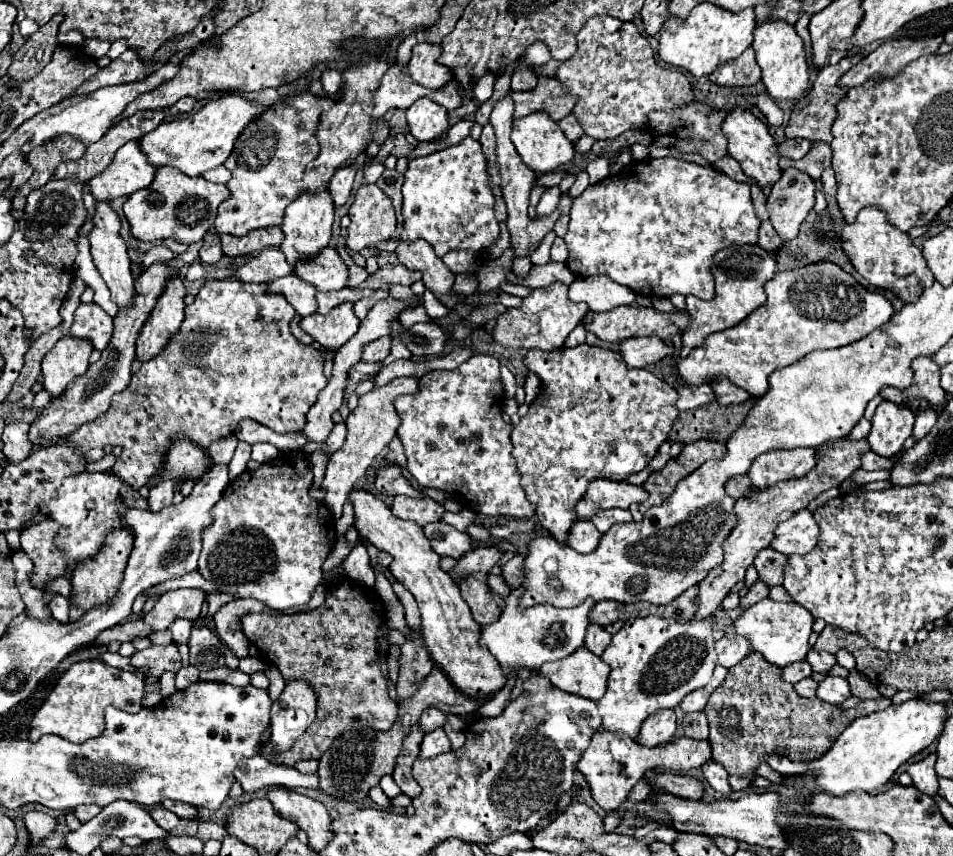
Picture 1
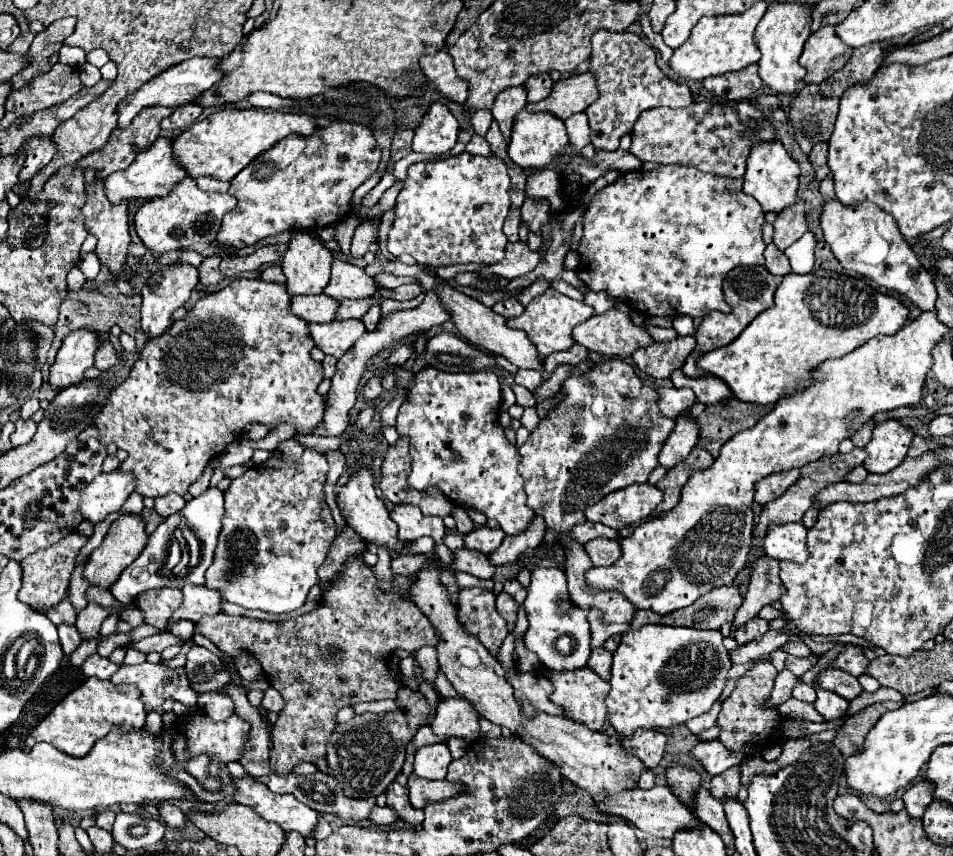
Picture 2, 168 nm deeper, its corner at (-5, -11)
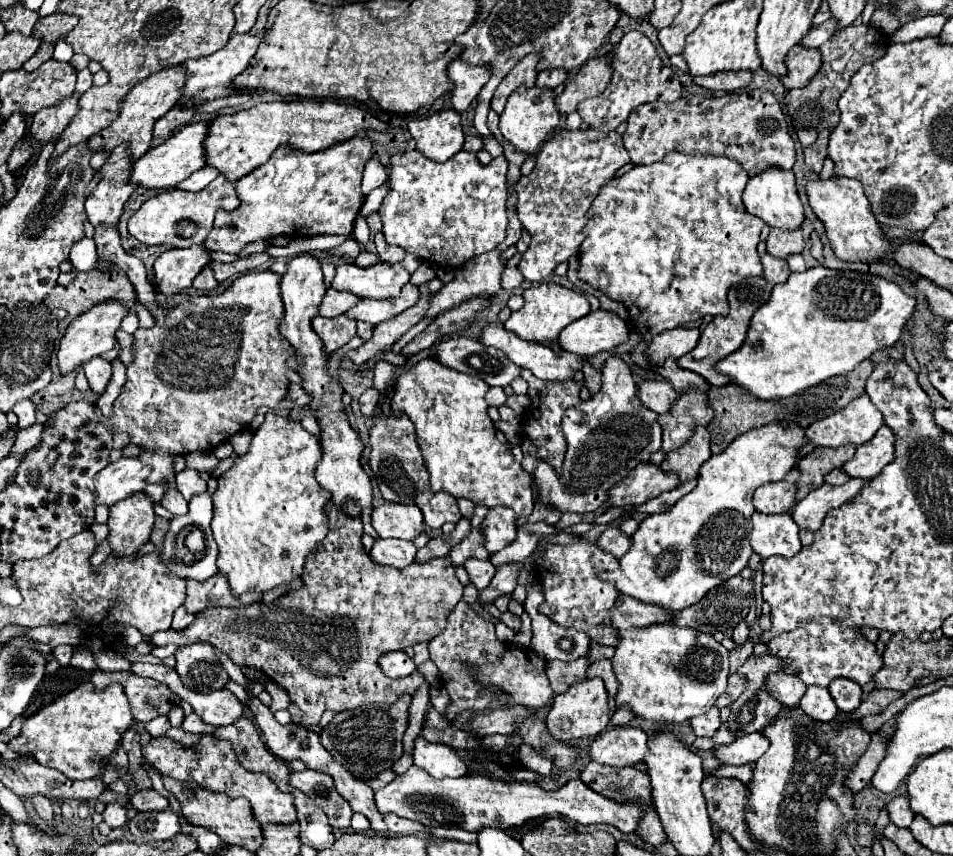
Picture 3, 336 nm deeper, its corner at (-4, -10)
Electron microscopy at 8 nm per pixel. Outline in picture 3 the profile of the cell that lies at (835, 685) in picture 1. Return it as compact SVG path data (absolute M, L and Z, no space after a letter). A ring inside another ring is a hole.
M807 687L805 695L799 701L799 707L805 715L809 715L815 721L833 721L833 717L839 713L835 707L835 701L831 699L831 693L825 687Z

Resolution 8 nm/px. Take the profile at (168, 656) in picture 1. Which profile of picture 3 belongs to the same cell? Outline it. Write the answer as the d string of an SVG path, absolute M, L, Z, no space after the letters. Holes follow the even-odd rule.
M95 671L91 675L91 683L95 685L97 691L103 691L111 683L119 683L129 699L135 721L141 723L147 723L159 715L167 715L171 707L179 706L182 701L180 698L175 699L173 691L169 691L167 685L155 679L137 677L129 671L115 671L115 673Z

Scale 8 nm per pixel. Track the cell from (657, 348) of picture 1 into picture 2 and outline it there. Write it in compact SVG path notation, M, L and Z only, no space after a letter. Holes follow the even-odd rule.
M676 336L672 342L654 342L646 348L638 348L632 360L640 372L654 378L668 378L674 370L682 368L694 346L696 342L692 336Z

